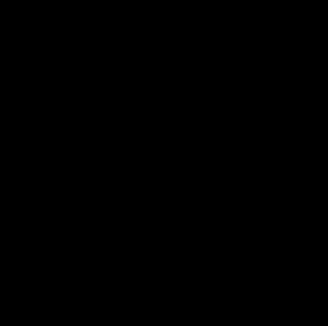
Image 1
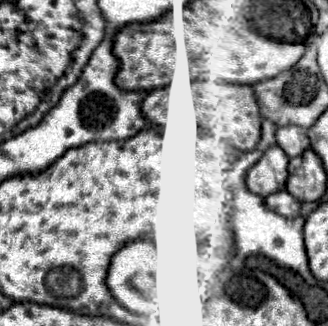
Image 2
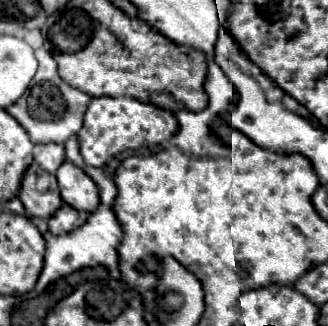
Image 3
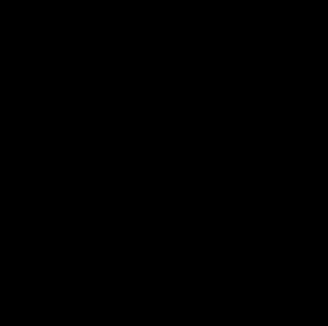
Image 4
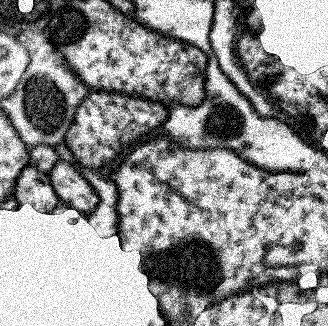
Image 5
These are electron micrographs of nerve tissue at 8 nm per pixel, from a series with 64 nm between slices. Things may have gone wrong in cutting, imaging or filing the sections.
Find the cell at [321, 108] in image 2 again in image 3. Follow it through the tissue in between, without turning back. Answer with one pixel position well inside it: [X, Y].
[51, 111]

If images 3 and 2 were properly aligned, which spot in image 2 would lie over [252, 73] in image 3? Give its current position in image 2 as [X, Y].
[59, 85]

